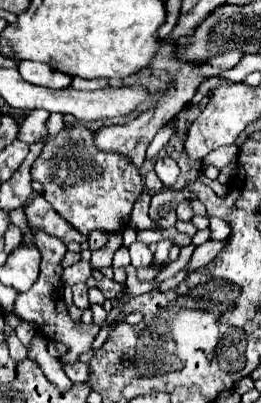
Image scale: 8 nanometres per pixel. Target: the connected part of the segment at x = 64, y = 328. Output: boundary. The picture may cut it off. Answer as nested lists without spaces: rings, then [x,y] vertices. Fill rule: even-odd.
[[[30,228],[32,230],[32,236],[34,236],[34,244],[36,248],[40,250],[42,254],[42,262],[40,262],[40,278],[34,282],[34,286],[28,290],[28,292],[22,292],[18,294],[18,300],[16,300],[16,314],[22,316],[24,320],[30,318],[38,330],[50,340],[50,342],[60,342],[60,344],[66,344],[70,350],[62,356],[64,362],[76,362],[78,356],[86,350],[90,350],[96,334],[100,332],[100,328],[96,324],[74,324],[72,318],[68,316],[66,308],[64,308],[64,302],[62,302],[62,282],[60,282],[60,272],[64,270],[62,268],[62,258],[66,254],[66,244],[60,240],[60,238],[54,238],[54,236],[48,236],[46,232],[42,230],[36,230],[36,228]]]

